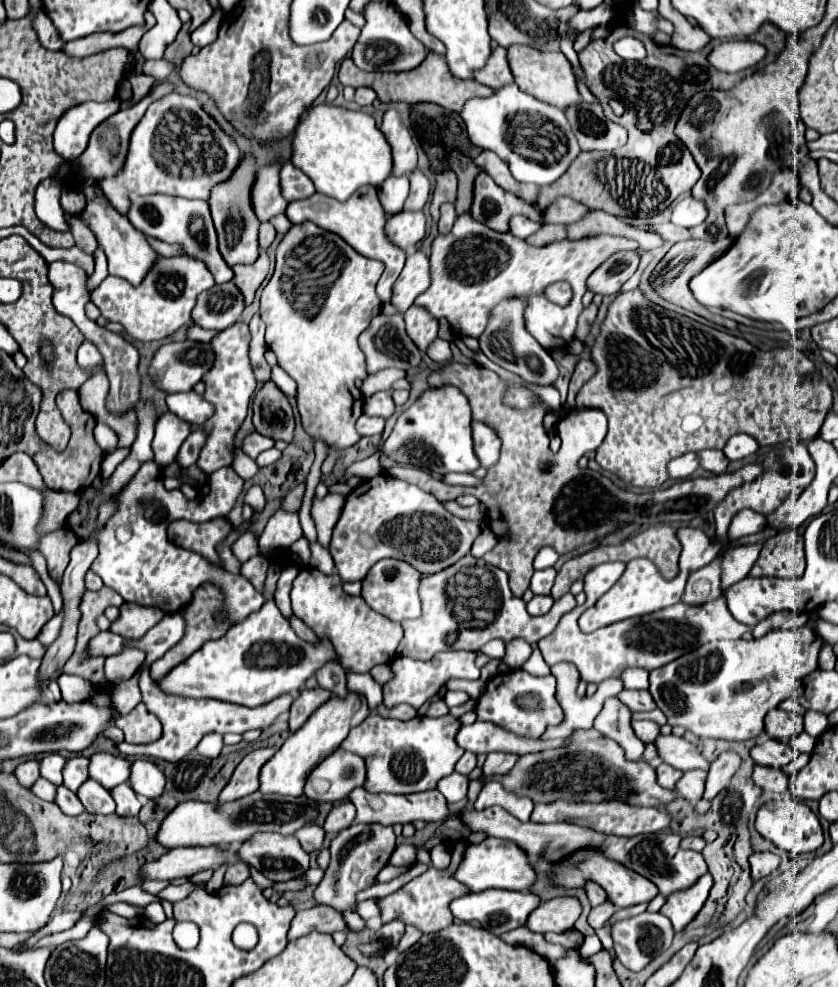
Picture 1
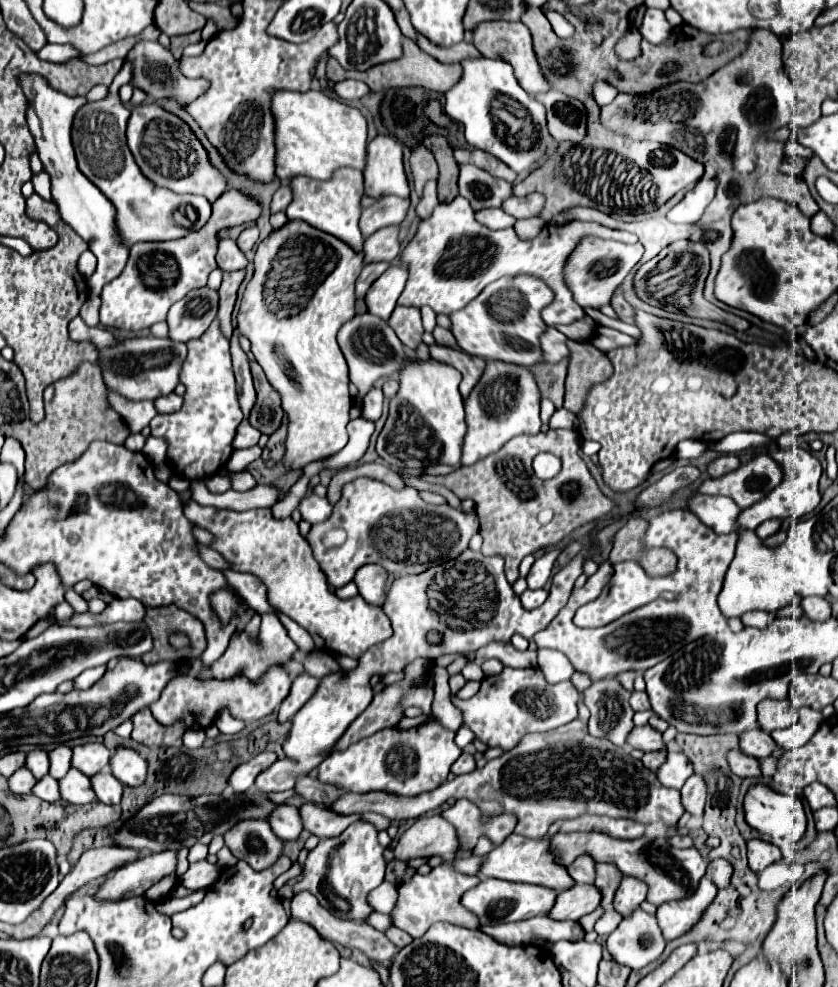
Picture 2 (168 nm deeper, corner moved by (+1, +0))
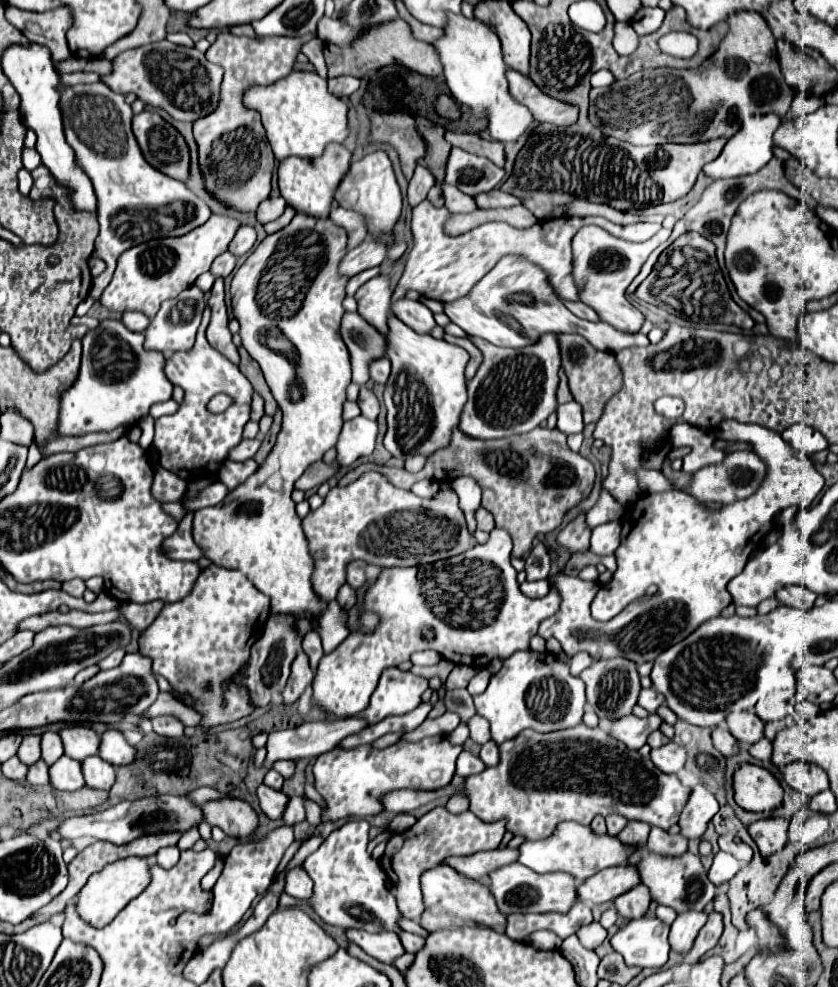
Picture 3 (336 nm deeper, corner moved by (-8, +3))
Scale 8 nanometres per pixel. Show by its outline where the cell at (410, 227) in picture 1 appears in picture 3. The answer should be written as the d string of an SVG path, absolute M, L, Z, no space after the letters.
M364 241L358 247L354 247L340 263L340 273L344 275L358 275L360 271L366 271L370 267L382 265L384 257L388 253L388 245L384 241Z

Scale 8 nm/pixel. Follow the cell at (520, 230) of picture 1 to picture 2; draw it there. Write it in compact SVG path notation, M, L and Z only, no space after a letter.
M487 208L487 210L477 210L475 212L475 220L481 222L483 226L491 228L491 230L501 230L501 228L511 228L515 224L515 218L505 214L499 208Z

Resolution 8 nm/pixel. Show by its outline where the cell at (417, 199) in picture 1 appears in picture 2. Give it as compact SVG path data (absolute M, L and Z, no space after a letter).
M385 196L379 202L375 202L369 208L361 210L359 218L359 228L363 232L363 238L371 236L373 232L385 228L385 226L395 226L405 218L405 212L409 208L409 198L401 200L395 196Z

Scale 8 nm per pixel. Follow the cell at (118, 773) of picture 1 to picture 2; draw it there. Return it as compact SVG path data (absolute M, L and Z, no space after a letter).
M99 742L79 744L79 746L73 746L71 766L91 776L91 774L97 774L99 770L109 770L109 758L111 758L111 750Z

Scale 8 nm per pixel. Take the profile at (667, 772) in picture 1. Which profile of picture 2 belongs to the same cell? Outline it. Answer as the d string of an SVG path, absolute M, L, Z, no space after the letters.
M663 748L663 750L653 750L653 752L645 752L645 756L641 758L643 760L643 764L649 768L649 770L657 770L661 764L663 764L663 758L667 756L667 750Z

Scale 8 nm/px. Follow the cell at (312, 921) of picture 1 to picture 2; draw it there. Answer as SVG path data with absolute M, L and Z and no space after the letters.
M299 892L299 894L293 894L291 898L291 918L295 920L303 920L307 924L311 924L319 934L321 938L333 942L333 944L341 944L345 948L357 948L361 950L365 956L369 956L371 960L377 960L377 962L387 962L389 958L395 956L395 946L387 940L387 936L379 930L375 930L373 926L369 924L357 924L357 922L347 922L347 920L341 920L341 918L335 918L333 914L329 914L313 894L309 892Z

